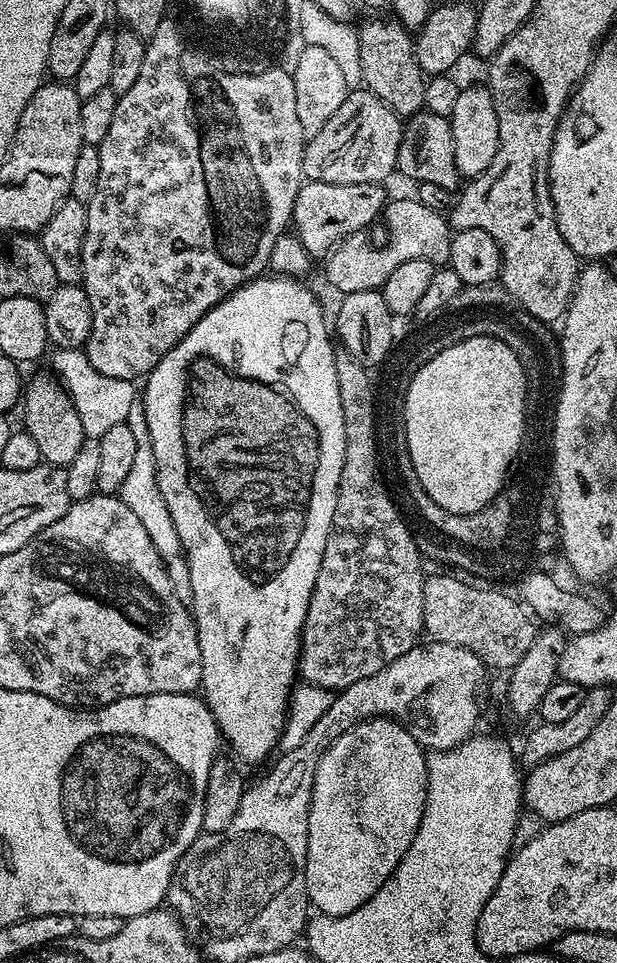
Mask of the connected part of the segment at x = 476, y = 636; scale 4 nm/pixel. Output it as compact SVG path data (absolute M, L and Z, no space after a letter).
M429 575L424 581L424 632L427 633L433 641L442 644L453 644L462 646L484 661L485 665L493 669L511 668L530 650L530 646L536 641L537 631L529 624L526 618L526 612L523 604L514 602L513 599L507 598L503 590L496 586L494 588L479 588L476 584L467 584L459 575L454 576L432 576Z

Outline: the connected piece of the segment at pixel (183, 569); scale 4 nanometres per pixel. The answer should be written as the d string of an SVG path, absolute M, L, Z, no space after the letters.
M135 402L130 406L130 412L126 421L130 430L134 430L134 442L138 442L138 450L134 454L134 463L119 490L119 497L126 506L130 506L132 513L142 522L146 534L150 534L150 542L154 542L154 550L162 558L166 566L166 574L170 574L170 586L174 586L174 594L178 594L178 602L191 605L194 598L194 590L190 586L190 566L182 546L182 538L178 538L178 530L174 530L174 518L170 518L170 510L166 506L166 498L162 498L162 490L158 490L158 478L154 466L154 450L150 446L150 434L146 426L143 403Z

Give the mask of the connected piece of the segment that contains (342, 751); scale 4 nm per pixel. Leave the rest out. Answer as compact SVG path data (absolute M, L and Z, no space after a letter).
M378 716L354 726L318 762L306 846L306 890L311 907L325 916L345 916L366 903L394 874L418 834L428 793L425 749L397 720Z

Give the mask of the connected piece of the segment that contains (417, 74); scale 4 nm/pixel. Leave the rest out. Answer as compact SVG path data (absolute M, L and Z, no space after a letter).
M368 18L364 25L359 25L361 68L363 87L373 92L386 106L395 110L396 115L401 118L413 116L424 108L424 86L426 75L420 69L419 62L415 58L414 36L403 24L392 18Z

